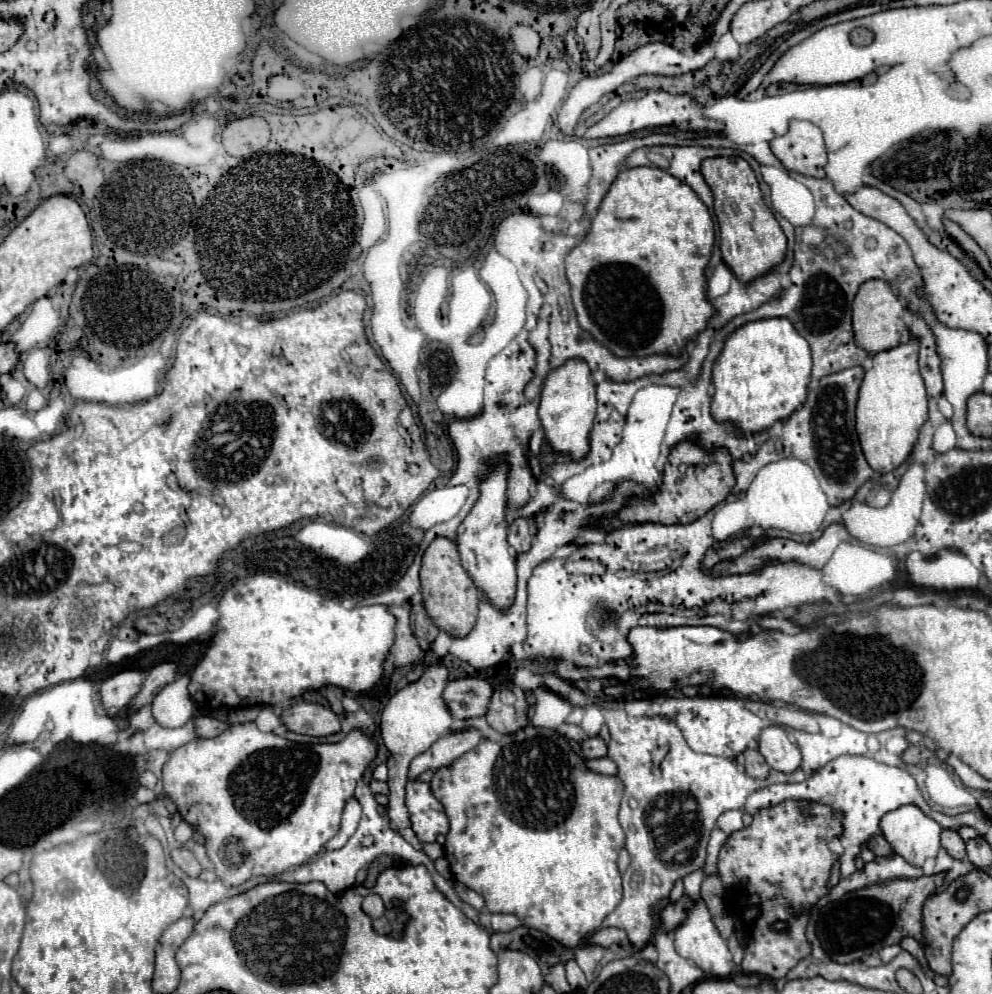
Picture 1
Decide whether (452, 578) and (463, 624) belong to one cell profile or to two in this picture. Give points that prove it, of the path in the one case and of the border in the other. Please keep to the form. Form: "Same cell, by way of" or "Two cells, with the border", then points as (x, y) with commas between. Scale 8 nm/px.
Same cell, by way of (452, 600)

